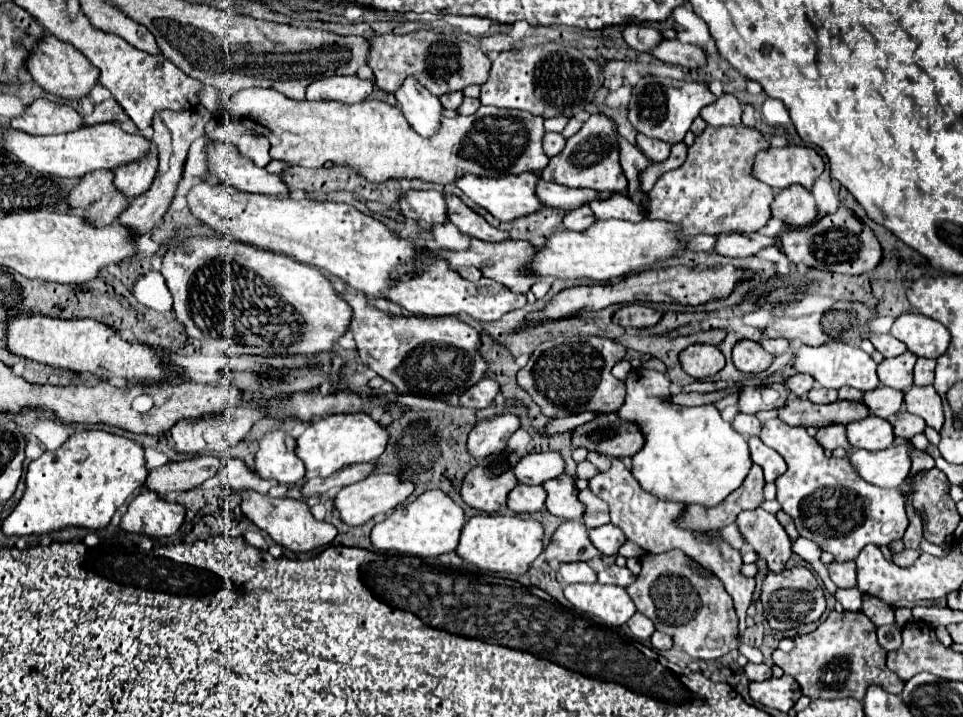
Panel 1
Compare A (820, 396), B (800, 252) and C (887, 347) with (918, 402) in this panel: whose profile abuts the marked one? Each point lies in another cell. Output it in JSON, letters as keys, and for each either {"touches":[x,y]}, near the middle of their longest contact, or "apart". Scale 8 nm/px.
{"A":"apart","B":"apart","C":"apart"}

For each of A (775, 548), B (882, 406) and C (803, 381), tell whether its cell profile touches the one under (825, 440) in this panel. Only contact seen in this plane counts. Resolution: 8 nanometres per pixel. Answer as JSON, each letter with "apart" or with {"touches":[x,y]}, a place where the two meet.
{"A":"apart","B":"apart","C":"apart"}

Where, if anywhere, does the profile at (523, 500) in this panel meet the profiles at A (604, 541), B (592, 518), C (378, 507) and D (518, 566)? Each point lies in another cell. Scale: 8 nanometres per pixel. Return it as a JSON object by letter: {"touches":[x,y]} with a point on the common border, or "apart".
{"A":"apart","B":"apart","C":"apart","D":{"touches":[521,515]}}

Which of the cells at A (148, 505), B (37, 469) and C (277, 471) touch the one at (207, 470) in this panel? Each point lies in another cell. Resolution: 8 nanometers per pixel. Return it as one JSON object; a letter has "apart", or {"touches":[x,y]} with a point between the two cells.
{"A":{"touches":[156,492]},"B":{"touches":[146,478]},"C":"apart"}

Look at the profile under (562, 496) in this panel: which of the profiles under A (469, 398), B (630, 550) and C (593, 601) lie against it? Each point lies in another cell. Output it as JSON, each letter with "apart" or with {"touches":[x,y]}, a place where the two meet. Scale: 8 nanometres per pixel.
{"A":"apart","B":"apart","C":"apart"}

